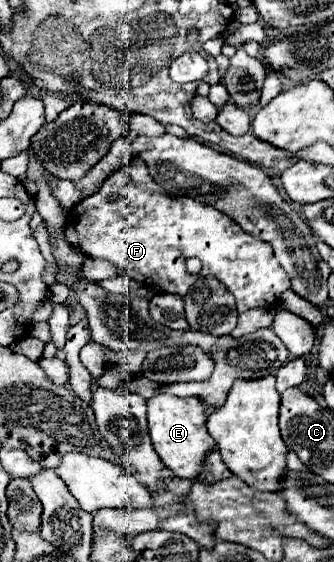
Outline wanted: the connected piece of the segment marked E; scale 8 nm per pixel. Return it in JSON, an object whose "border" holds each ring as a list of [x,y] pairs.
{"border":[[[161,392],[161,394],[147,400],[147,422],[149,422],[149,436],[151,436],[151,442],[153,442],[153,448],[155,448],[157,456],[161,458],[161,462],[169,470],[173,470],[179,478],[195,478],[195,476],[199,476],[205,454],[215,446],[215,440],[209,436],[207,428],[205,428],[207,404],[203,400],[197,400],[197,396],[179,398],[179,396]]]}

